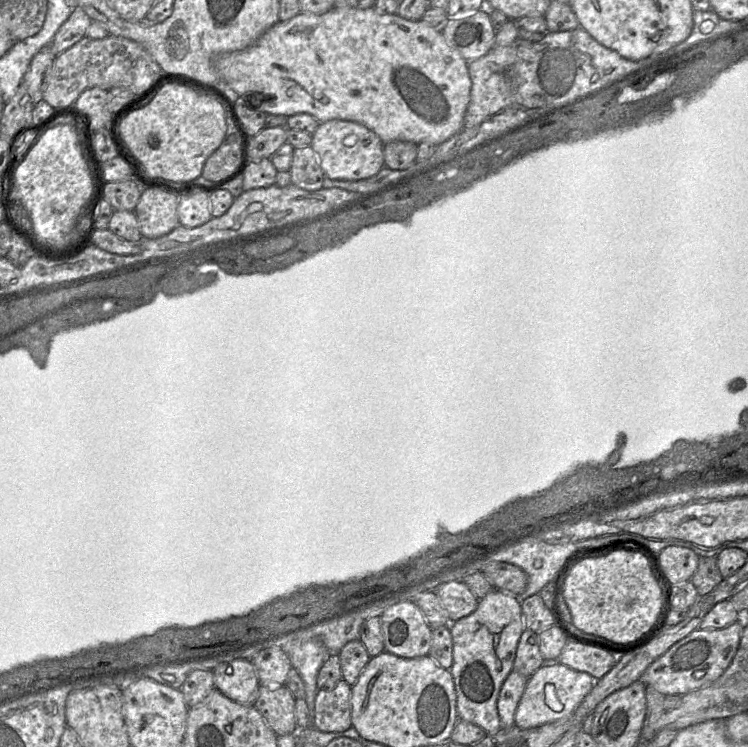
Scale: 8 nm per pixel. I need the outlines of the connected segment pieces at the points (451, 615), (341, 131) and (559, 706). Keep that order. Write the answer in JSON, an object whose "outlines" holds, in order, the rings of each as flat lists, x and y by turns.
{"outlines":[[[451,581,441,585,436,590,436,595,447,612,449,623,470,615,478,605,478,599,463,581]],[[348,120,320,122,312,135,311,148,327,178,334,180,362,180,376,175,384,166,381,139,364,125]],[[545,662,528,678,515,712,515,725,521,729,535,728,570,716,591,691,595,679,559,662]]]}

